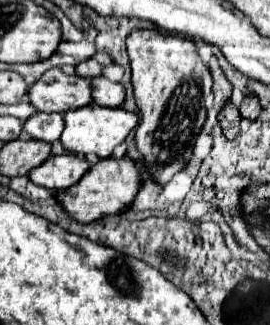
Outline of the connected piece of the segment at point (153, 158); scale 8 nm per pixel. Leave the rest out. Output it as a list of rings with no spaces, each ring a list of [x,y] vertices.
[[[133,30],[127,36],[127,52],[131,60],[131,82],[133,82],[133,94],[135,102],[141,110],[141,122],[135,132],[135,142],[139,152],[145,156],[145,164],[149,174],[165,186],[187,162],[191,160],[193,154],[193,138],[201,132],[205,124],[205,98],[211,94],[213,78],[209,72],[209,66],[201,62],[195,42],[191,38],[181,38],[181,36],[165,36],[159,30]]]

